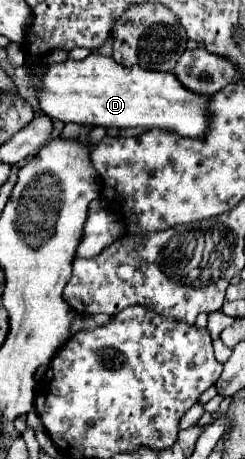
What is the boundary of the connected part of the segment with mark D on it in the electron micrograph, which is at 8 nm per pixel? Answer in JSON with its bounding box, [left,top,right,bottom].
[24,52,208,138]

